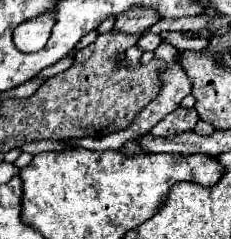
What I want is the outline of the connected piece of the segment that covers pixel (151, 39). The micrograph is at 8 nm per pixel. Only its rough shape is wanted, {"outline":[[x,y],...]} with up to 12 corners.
{"outline":[[156,34],[140,36],[136,46],[142,50],[156,50],[162,42]]}

